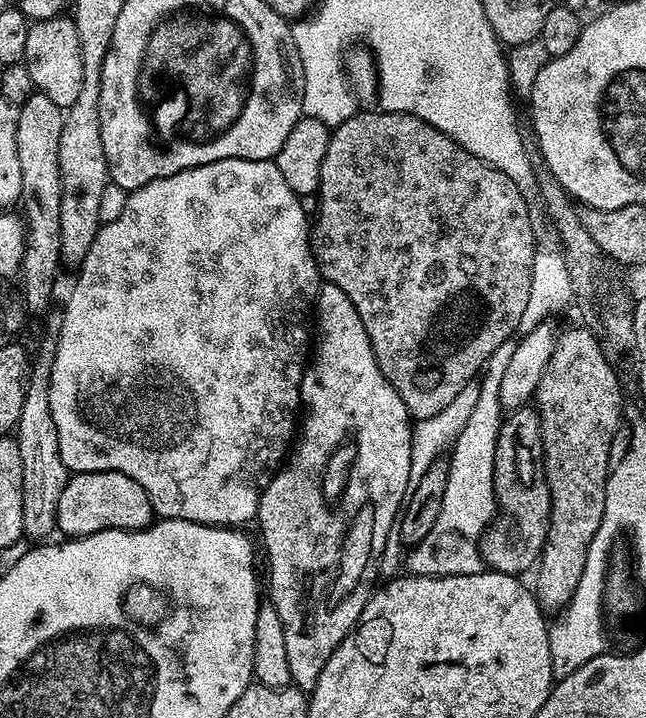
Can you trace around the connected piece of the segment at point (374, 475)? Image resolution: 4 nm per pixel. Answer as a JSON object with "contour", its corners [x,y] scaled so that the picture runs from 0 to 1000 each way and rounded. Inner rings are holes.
{"contour":[[[502,393],[495,397],[495,405],[489,408],[489,422],[486,425],[486,446],[495,450],[495,475],[488,475],[486,494],[481,497],[480,506],[471,514],[471,525],[467,526],[467,538],[464,539],[464,561],[469,572],[477,572],[477,581],[469,581],[467,600],[461,607],[461,617],[457,620],[455,628],[444,636],[443,645],[407,675],[402,688],[402,703],[396,712],[396,724],[402,735],[409,740],[409,769],[415,773],[415,813],[412,808],[412,819],[421,823],[418,838],[430,850],[430,861],[437,861],[437,883],[443,883],[443,918],[449,922],[449,944],[452,953],[463,958],[466,964],[481,965],[485,955],[492,950],[492,942],[498,939],[498,930],[505,928],[505,922],[511,922],[511,911],[517,911],[517,905],[523,905],[523,900],[529,894],[529,889],[536,889],[536,883],[542,883],[542,877],[554,866],[554,861],[560,855],[560,850],[567,844],[567,838],[576,831],[579,815],[582,808],[582,790],[588,786],[588,773],[594,769],[594,762],[601,758],[601,745],[607,741],[607,728],[613,724],[613,717],[618,720],[622,713],[622,703],[635,684],[632,673],[635,671],[635,627],[638,625],[638,597],[641,595],[639,586],[635,584],[628,565],[622,565],[622,554],[616,554],[616,543],[610,543],[610,538],[604,538],[604,532],[598,532],[598,526],[591,521],[591,515],[585,515],[585,504],[579,487],[573,482],[573,465],[567,465],[567,454],[560,454],[560,443],[554,443],[554,432],[548,432],[548,421],[542,421],[542,415],[536,415],[536,408],[531,404],[523,404],[523,398]]]}

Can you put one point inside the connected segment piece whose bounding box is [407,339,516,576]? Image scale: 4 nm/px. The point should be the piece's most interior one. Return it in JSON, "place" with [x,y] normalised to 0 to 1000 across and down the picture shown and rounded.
{"place":[698,762]}

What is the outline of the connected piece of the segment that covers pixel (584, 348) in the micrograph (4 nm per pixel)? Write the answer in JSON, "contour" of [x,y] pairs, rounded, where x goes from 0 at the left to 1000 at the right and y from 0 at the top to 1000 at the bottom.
{"contour":[[[893,454],[893,457],[879,457],[865,464],[858,482],[858,493],[851,499],[851,504],[845,510],[845,515],[839,521],[839,526],[830,539],[830,550],[827,553],[827,567],[836,575],[836,609],[842,617],[842,664],[848,669],[848,681],[854,689],[854,709],[851,710],[851,733],[848,734],[848,748],[842,756],[842,767],[836,770],[833,790],[828,792],[830,819],[827,813],[827,829],[830,837],[836,841],[837,848],[861,847],[872,848],[873,843],[882,838],[882,833],[889,827],[889,822],[895,816],[895,805],[901,802],[901,788],[907,786],[907,772],[910,770],[910,756],[920,749],[920,744],[926,744],[926,733],[932,727],[932,716],[938,710],[938,671],[941,670],[941,659],[944,656],[944,639],[941,634],[947,630],[947,617],[954,613],[954,600],[960,596],[960,585],[963,591],[963,568],[960,574],[960,561],[964,560],[966,552],[960,547],[960,529],[954,525],[955,515],[950,507],[933,493],[933,485],[929,474],[912,457]]]}

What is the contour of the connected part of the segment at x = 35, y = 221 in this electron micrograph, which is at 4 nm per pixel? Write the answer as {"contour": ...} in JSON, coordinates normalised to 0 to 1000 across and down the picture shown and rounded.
{"contour":[[[51,128],[39,145],[29,146],[28,159],[28,226],[34,230],[34,305],[40,313],[37,358],[33,359],[28,391],[37,400],[34,422],[45,436],[62,435],[74,423],[80,405],[87,401],[87,377],[96,369],[91,351],[91,326],[94,325],[96,248],[91,245],[90,203],[94,191],[99,156],[71,131]]]}

